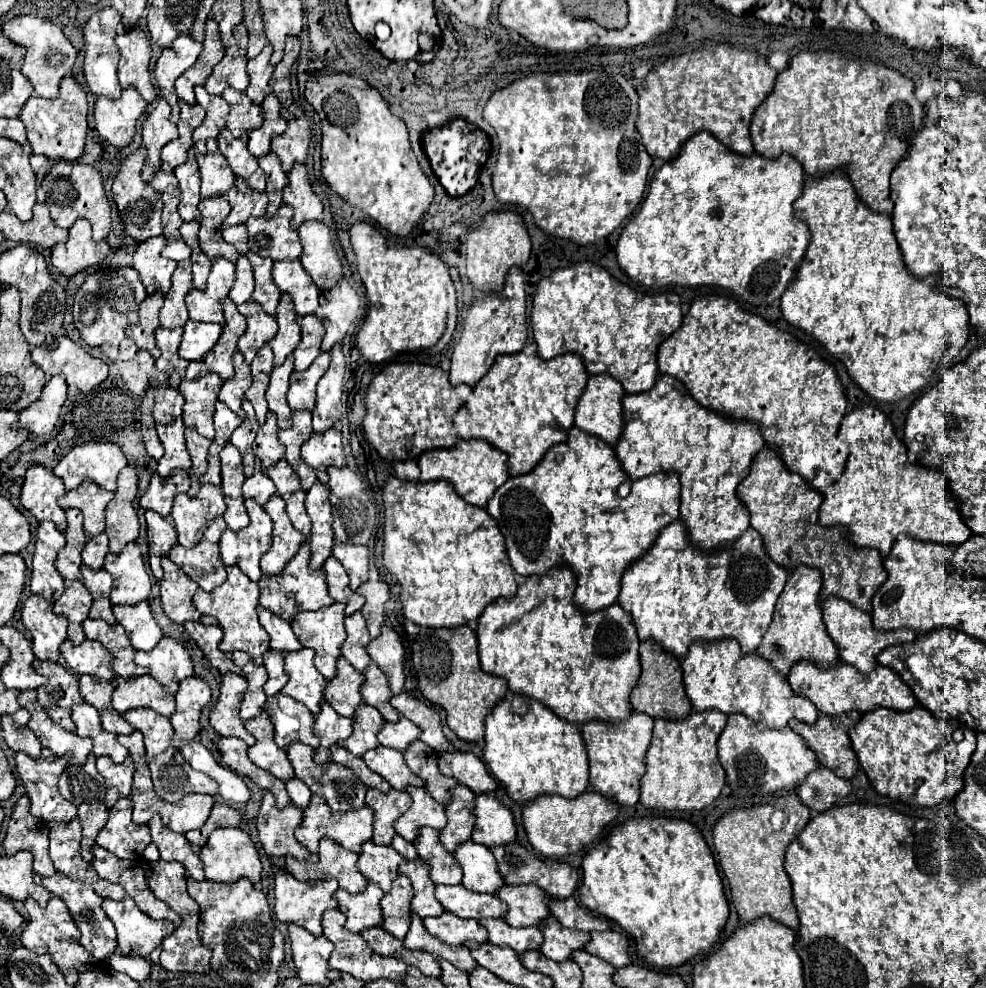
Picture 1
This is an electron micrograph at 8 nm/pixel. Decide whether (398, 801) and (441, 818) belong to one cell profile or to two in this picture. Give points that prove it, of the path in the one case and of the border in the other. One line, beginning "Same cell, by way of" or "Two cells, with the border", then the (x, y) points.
Two cells, with the border (396, 834), (394, 828), (395, 821), (397, 821), (399, 817), (402, 817), (409, 810), (409, 807), (412, 805), (411, 796), (406, 791)

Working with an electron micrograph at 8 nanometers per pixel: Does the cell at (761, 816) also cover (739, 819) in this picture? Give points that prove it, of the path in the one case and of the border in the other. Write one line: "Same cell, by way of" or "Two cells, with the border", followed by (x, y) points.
Same cell, by way of (750, 816)

